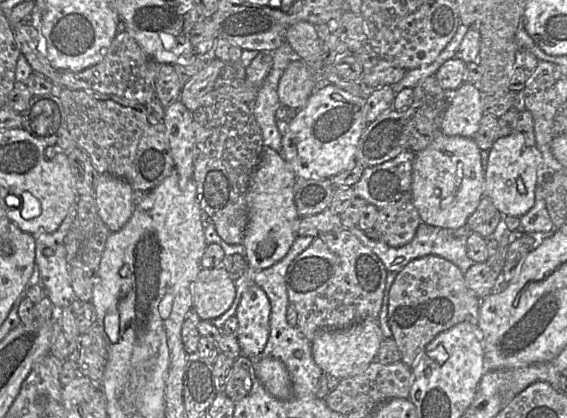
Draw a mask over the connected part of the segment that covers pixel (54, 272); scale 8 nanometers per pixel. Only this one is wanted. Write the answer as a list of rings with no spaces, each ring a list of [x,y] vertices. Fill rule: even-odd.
[[[77,201],[60,226],[52,233],[37,233],[35,264],[39,269],[39,285],[55,307],[69,307],[76,300],[71,285],[70,266],[66,260],[64,239],[77,216]]]

